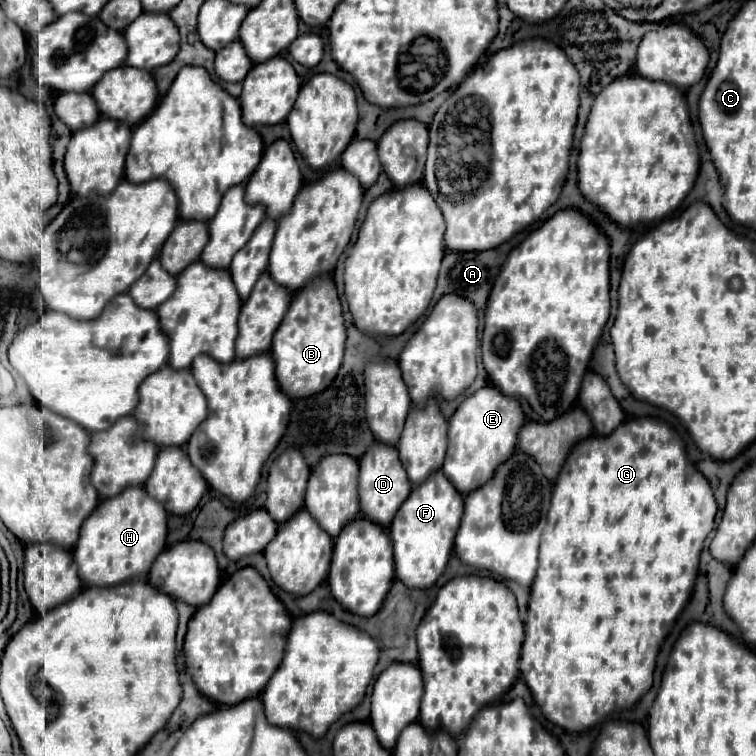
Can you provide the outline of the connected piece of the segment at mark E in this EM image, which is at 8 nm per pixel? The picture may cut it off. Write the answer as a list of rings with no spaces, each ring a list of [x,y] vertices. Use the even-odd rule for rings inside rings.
[[[485,386],[471,398],[463,400],[449,420],[447,454],[443,462],[443,474],[457,486],[459,494],[469,494],[493,478],[493,470],[513,454],[517,446],[517,432],[523,426],[525,416],[515,398],[505,398],[499,390]]]

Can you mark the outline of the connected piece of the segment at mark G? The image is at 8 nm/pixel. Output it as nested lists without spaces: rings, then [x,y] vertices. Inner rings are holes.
[[[633,418],[621,424],[611,436],[607,438],[587,438],[579,442],[557,482],[553,488],[553,498],[551,498],[551,510],[547,518],[547,526],[541,536],[541,550],[539,550],[539,570],[535,576],[535,582],[531,586],[531,600],[529,600],[529,616],[525,622],[525,642],[523,642],[523,652],[519,660],[519,670],[523,674],[525,684],[529,686],[533,700],[537,702],[539,710],[543,716],[553,722],[555,726],[561,726],[569,732],[585,732],[601,724],[609,714],[627,710],[635,706],[653,686],[653,670],[655,670],[655,660],[661,648],[661,642],[669,634],[673,622],[677,620],[679,612],[687,604],[693,582],[697,578],[699,570],[699,554],[703,548],[703,540],[713,528],[713,518],[717,514],[715,508],[715,498],[711,492],[711,486],[707,478],[687,460],[683,442],[677,440],[675,432],[661,420],[657,418]]]

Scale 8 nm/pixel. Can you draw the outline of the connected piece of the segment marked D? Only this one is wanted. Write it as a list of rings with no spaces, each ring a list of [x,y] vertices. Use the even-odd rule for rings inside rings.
[[[375,442],[363,458],[359,458],[361,474],[359,474],[359,498],[361,498],[361,516],[369,518],[371,522],[377,522],[379,526],[389,526],[393,522],[397,510],[409,498],[411,494],[411,482],[405,474],[405,468],[401,466],[397,448],[385,446],[381,442]]]

